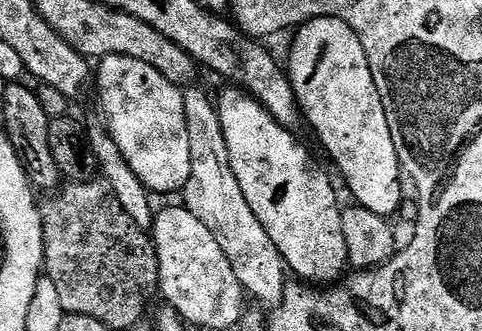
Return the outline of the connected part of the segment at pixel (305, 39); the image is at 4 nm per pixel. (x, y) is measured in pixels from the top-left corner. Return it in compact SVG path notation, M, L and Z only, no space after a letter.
M322 16L316 20L308 20L294 33L295 41L291 44L291 68L289 64L289 75L291 77L291 85L295 91L295 97L299 103L299 110L303 113L303 119L315 131L317 139L323 143L325 151L331 155L333 163L339 167L339 172L343 175L343 180L347 183L347 188L351 191L351 196L358 207L365 210L373 210L373 214L378 216L394 217L394 212L403 204L403 188L399 185L399 176L401 180L401 169L399 167L399 159L397 158L397 150L393 146L393 134L389 134L389 118L385 118L385 106L381 106L381 94L377 94L377 82L373 82L373 70L369 70L369 58L365 54L365 46L361 46L361 38L357 38L357 34L352 28L345 23L344 20L338 20L332 16Z

